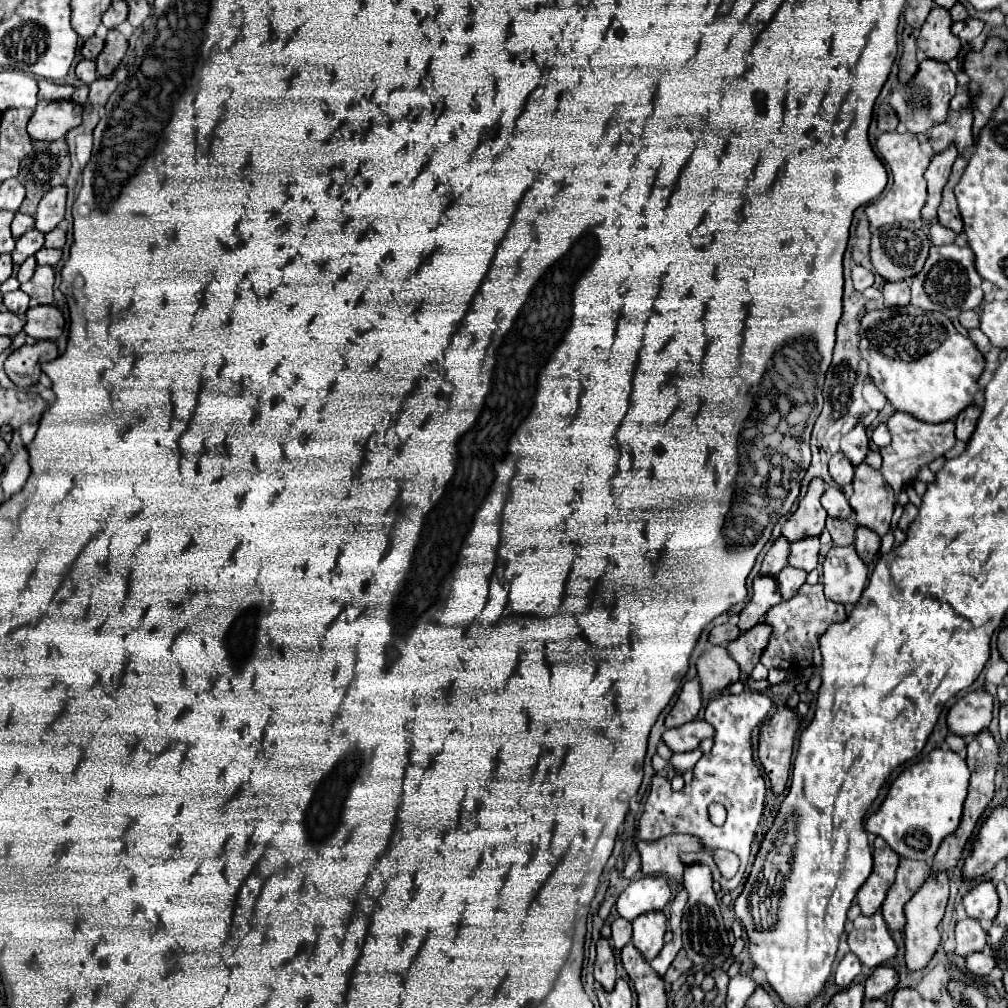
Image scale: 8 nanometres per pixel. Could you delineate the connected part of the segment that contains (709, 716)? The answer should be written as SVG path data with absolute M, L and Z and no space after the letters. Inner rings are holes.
M745 689L741 695L731 695L723 693L715 697L707 707L705 707L705 721L715 727L715 745L709 755L703 755L693 771L693 781L689 787L683 787L681 791L671 791L671 783L665 777L655 775L651 781L651 793L645 803L645 811L639 819L639 831L637 831L637 841L657 841L667 835L677 835L677 833L687 833L701 837L703 851L707 865L713 871L713 879L721 883L725 891L731 891L739 885L745 865L749 859L751 851L751 841L755 835L755 829L759 825L765 797L767 797L767 785L765 779L753 761L753 747L751 747L751 733L755 727L759 727L773 703L765 693ZM711 803L723 803L727 809L727 821L721 827L715 827L709 817L707 817L707 807ZM717 849L729 849L741 859L741 869L733 879L723 879L713 860L713 853Z

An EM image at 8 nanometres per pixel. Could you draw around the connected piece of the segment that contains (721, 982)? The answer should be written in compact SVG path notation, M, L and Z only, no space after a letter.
M713 969L713 971L711 971L711 977L715 979L715 989L717 989L717 997L715 997L713 1005L715 1005L715 1007L719 1007L719 1005L723 1005L723 1001L725 1001L725 995L727 995L729 977L727 977L725 969Z

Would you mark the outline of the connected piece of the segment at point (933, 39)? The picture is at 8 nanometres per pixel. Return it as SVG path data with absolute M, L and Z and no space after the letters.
M939 5L931 9L917 37L917 47L923 57L935 59L935 61L949 61L957 57L961 49L961 41L951 33L951 23L953 21L947 9Z

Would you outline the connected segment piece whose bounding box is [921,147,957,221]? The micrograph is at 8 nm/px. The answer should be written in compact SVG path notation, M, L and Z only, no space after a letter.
M949 147L949 151L943 151L941 155L935 155L931 159L931 165L925 171L925 179L927 179L927 203L921 209L921 219L923 221L931 221L937 215L937 207L941 201L941 191L949 179L951 167L957 159L957 149Z

